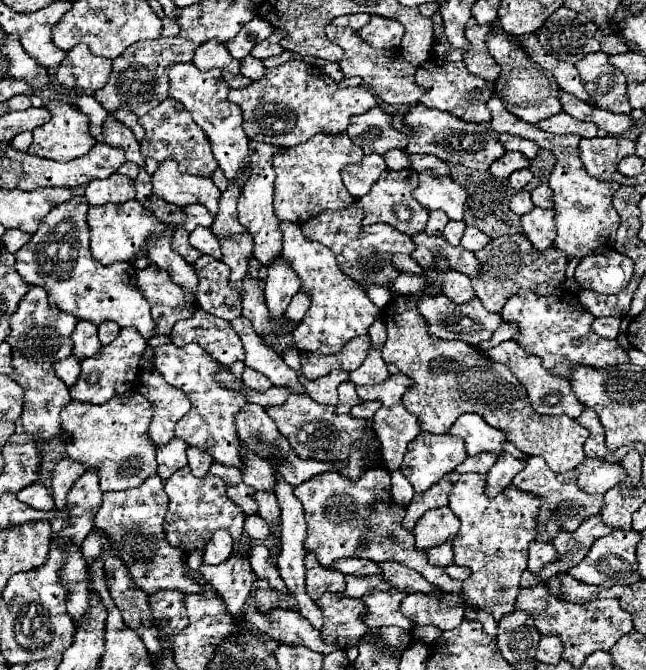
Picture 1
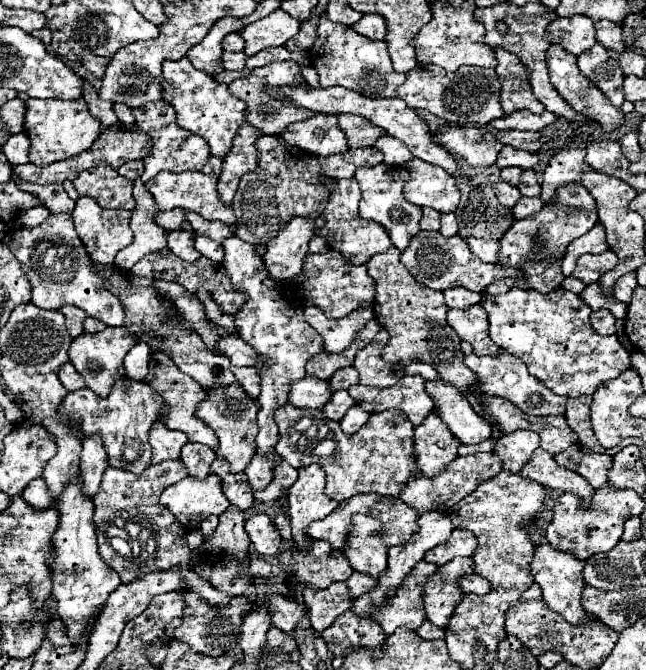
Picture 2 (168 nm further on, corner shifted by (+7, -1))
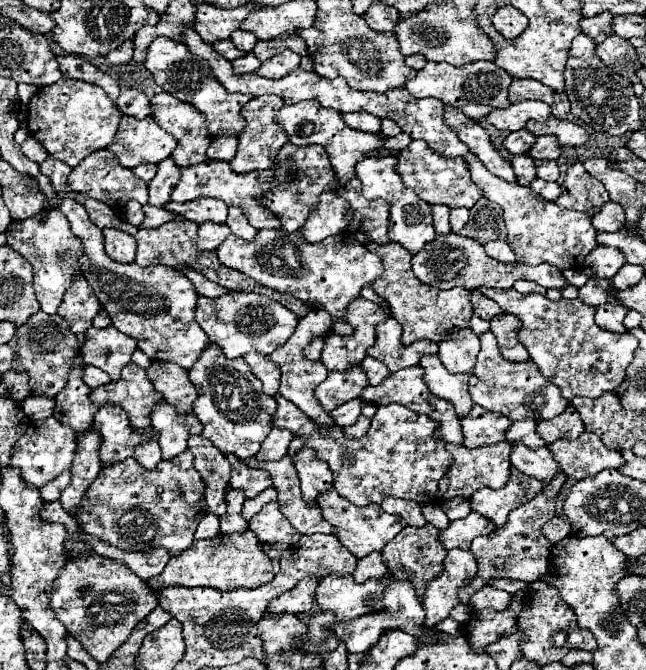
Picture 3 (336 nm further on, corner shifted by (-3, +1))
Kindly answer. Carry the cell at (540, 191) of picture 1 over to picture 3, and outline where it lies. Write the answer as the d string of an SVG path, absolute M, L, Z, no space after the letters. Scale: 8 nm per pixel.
M536 161L538 167L538 177L544 181L558 181L560 177L560 167L556 161Z

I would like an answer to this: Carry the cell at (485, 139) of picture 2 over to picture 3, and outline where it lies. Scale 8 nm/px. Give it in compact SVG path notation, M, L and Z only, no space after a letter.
M520 129L516 133L510 133L504 139L504 145L510 153L528 153L528 149L532 149L532 143L536 141L536 137L528 131L528 129Z

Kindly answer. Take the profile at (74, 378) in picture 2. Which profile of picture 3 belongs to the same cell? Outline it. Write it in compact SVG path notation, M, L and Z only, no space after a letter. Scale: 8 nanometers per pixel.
M92 365L84 367L84 383L86 383L88 387L96 389L96 387L106 385L106 383L110 383L110 381L112 381L110 375L104 375L104 371L100 371L100 369L92 367Z

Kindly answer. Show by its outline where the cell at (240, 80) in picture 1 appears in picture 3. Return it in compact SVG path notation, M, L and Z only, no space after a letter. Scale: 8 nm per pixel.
M248 53L248 55L240 57L240 59L234 59L232 65L234 65L236 73L250 73L250 71L258 71L260 61L252 53Z

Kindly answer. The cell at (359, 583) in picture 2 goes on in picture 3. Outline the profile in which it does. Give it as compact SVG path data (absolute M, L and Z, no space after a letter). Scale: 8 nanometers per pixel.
M374 551L372 555L366 555L364 559L358 559L356 563L356 571L354 571L354 579L356 583L364 583L372 577L384 577L388 573L388 567L382 559L382 551Z

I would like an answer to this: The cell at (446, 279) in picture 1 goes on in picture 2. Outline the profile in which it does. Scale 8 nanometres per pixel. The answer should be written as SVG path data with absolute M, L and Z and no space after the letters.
M452 285L450 289L446 289L444 297L446 297L448 307L458 307L458 309L466 309L466 307L482 301L480 293L474 293L470 289L462 289L460 285Z

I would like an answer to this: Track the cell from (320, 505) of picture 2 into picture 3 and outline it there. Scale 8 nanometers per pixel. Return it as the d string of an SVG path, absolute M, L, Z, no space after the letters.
M310 447L298 449L294 457L294 467L300 477L304 501L316 503L316 497L332 487L332 471L328 463L320 461Z

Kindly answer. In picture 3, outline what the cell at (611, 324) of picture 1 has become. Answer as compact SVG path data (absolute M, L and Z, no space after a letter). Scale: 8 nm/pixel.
M606 303L606 305L600 305L598 311L596 311L596 323L606 329L606 331L612 331L612 333L626 333L626 327L624 327L624 317L626 317L626 309L620 307L620 305L614 305L614 303Z

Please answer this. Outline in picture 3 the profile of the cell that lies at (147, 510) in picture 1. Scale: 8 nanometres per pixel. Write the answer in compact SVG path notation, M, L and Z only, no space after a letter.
M182 451L176 455L176 459L170 461L160 461L156 469L148 471L140 467L136 459L126 459L122 463L114 463L104 467L100 471L98 479L88 487L86 497L72 515L78 519L78 523L84 527L86 533L96 535L104 539L106 543L124 549L124 551L148 551L152 547L166 547L170 555L180 555L188 545L194 541L194 531L202 517L208 513L206 501L204 501L204 481L200 473L194 469L194 457L192 451Z

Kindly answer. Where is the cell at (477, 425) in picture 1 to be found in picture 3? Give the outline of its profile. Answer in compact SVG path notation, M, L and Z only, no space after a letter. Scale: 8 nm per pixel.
M424 355L424 359L420 359L418 363L424 369L424 383L428 383L428 389L450 401L456 407L458 417L468 415L468 411L472 409L472 399L468 393L468 381L474 375L474 371L466 371L466 373L450 373L438 355Z

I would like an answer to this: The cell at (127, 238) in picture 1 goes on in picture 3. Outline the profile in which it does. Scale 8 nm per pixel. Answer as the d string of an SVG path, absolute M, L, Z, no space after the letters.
M104 229L106 253L118 263L132 263L136 257L136 239L118 229Z

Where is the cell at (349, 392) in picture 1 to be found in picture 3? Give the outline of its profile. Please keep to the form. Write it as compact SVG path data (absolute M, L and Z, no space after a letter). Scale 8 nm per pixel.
M354 399L354 401L348 401L348 403L344 403L344 405L340 405L340 407L336 407L332 413L330 413L330 417L336 421L336 425L340 425L340 427L348 427L348 425L354 425L356 423L356 419L360 417L360 399Z

